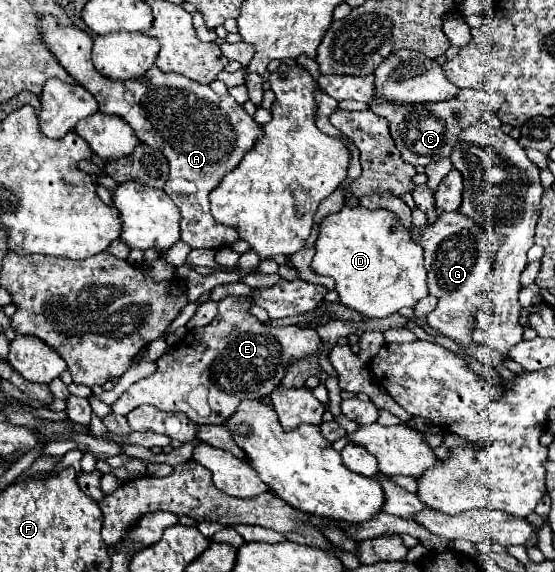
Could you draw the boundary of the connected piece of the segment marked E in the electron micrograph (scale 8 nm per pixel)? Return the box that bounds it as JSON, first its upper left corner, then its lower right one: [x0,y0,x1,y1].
[112,296,320,424]

